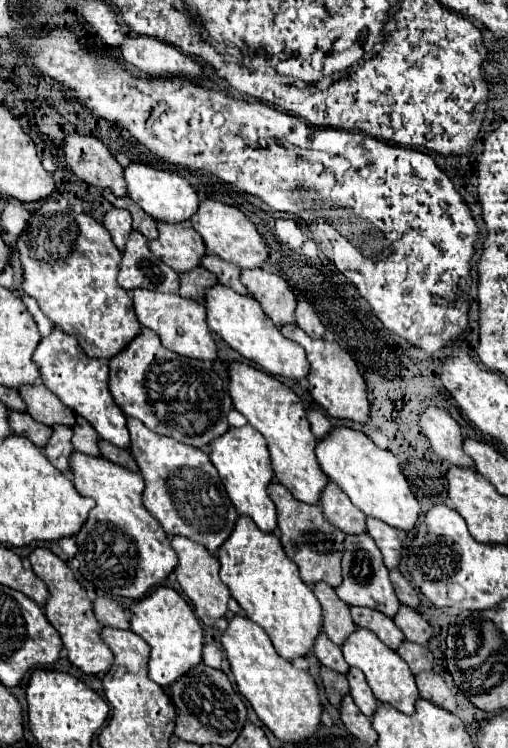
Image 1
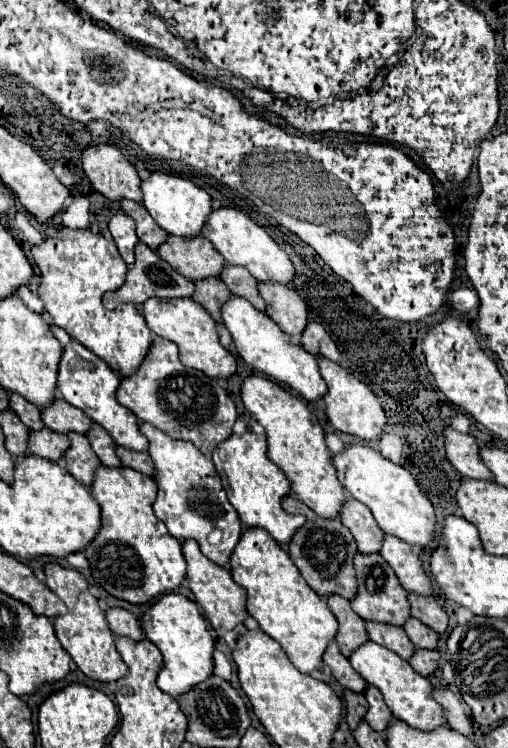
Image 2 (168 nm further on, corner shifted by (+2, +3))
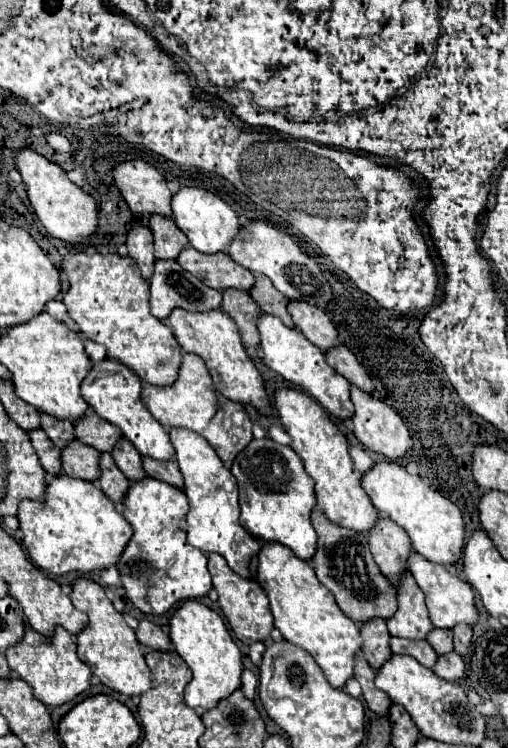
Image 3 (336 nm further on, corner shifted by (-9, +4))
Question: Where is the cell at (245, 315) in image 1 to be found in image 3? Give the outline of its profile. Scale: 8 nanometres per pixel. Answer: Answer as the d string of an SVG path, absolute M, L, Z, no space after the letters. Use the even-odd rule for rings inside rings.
M267 313L259 315L257 331L261 337L259 347L263 351L263 363L267 367L271 367L275 373L279 373L289 383L305 389L331 415L341 417L341 419L353 415L353 407L351 407L351 399L349 399L349 381L343 375L335 373L333 367L327 365L323 351L319 347L315 347L313 343L309 343L305 339L305 335L301 335L301 331L283 325L279 319L275 319L273 315L267 315Z

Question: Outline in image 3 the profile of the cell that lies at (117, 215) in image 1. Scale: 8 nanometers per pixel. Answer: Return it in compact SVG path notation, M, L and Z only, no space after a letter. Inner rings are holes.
M137 225L127 233L127 251L129 255L135 259L135 263L141 269L141 275L145 279L149 279L153 275L153 233L149 231L149 227Z

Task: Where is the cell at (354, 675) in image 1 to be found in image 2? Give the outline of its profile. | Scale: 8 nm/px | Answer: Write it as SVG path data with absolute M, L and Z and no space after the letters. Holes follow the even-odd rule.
M368 686L368 690L366 690L366 700L368 700L368 706L370 706L370 710L368 710L368 714L366 714L366 722L376 730L376 732L384 732L388 726L390 726L390 722L392 722L392 712L390 712L390 708L384 704L384 700L382 700L382 696L380 696L380 690L378 688L374 688L374 686Z

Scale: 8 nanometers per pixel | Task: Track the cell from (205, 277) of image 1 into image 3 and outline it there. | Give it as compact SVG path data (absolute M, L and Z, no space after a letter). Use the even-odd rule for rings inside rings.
M223 289L223 301L221 301L221 311L225 311L239 327L241 339L247 347L257 347L259 345L259 335L255 331L257 315L261 315L257 303L251 299L247 291L241 289Z

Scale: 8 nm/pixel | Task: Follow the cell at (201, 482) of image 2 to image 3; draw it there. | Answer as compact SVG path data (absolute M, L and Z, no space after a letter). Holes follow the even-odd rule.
M171 429L171 443L175 447L175 461L183 473L183 493L189 499L189 511L185 515L187 525L187 541L205 551L219 553L227 559L229 567L245 577L255 579L257 571L257 553L261 549L259 541L249 535L239 523L239 503L237 503L237 483L231 471L223 465L215 449L201 437L187 429Z

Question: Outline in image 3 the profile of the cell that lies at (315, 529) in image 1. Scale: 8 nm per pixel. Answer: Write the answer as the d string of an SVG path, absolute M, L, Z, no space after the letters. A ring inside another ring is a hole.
M313 509L311 523L317 531L317 551L311 557L313 571L321 585L325 585L333 593L337 605L345 611L345 615L349 615L355 623L363 623L373 617L389 619L395 613L395 591L391 591L379 567L375 567L375 561L367 547L367 537L363 533L355 533L331 523L319 509Z

